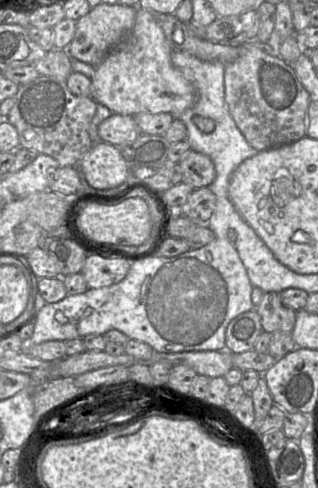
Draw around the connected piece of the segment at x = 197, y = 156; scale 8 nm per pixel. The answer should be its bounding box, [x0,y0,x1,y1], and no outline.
[179,149,216,189]

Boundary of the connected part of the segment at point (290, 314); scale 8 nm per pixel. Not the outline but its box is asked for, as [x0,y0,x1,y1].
[255,293,296,333]

